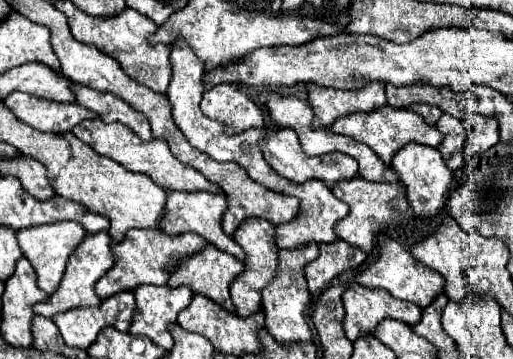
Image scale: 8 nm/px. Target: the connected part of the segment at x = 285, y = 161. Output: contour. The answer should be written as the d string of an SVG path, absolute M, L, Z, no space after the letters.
M279 129L279 131L269 131L267 137L259 143L265 161L285 179L293 181L293 183L305 183L309 179L319 179L323 181L329 189L335 187L335 183L339 181L349 181L359 177L359 163L343 153L327 153L327 155L319 155L319 157L309 157L303 153L299 139L295 135L295 131L291 129Z

